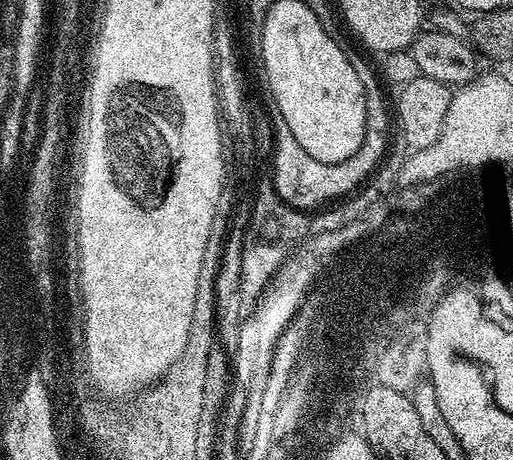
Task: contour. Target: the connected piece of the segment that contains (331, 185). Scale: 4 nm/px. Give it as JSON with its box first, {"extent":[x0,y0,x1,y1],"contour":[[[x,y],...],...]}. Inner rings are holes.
{"extent":[270,71,390,213],"contour":[[[364,71],[364,96],[368,106],[368,124],[364,127],[364,143],[350,157],[341,163],[318,161],[318,157],[310,157],[298,141],[290,133],[286,121],[282,121],[279,113],[271,116],[274,146],[270,152],[272,169],[270,176],[273,189],[280,201],[303,213],[312,213],[333,201],[340,201],[360,190],[368,183],[374,172],[385,162],[384,150],[388,147],[388,135],[384,130],[390,123],[390,107],[384,104],[384,95],[380,92],[381,76],[375,71]],[[332,199],[332,200],[331,200]],[[324,203],[324,204],[323,204]]]}

